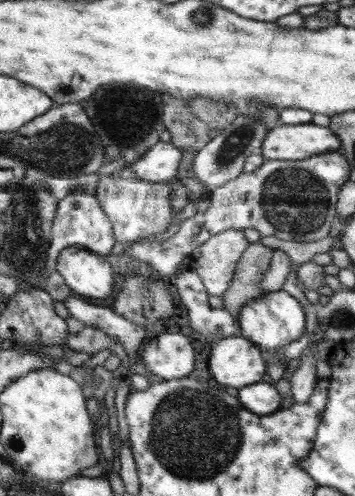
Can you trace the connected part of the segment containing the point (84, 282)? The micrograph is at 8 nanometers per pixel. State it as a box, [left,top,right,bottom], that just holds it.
[55,246,113,297]

